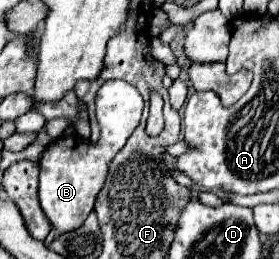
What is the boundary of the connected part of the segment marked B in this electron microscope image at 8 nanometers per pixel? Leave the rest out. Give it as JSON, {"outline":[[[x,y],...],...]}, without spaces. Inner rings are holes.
{"outline":[[[108,81],[108,83],[104,83],[100,87],[98,95],[96,95],[96,115],[98,115],[98,123],[100,123],[100,139],[98,139],[98,143],[90,143],[90,141],[84,141],[80,137],[58,137],[44,151],[44,155],[40,159],[40,189],[38,189],[38,197],[40,197],[40,207],[42,207],[44,215],[48,217],[50,225],[58,233],[74,231],[90,215],[90,211],[94,209],[94,199],[96,199],[100,187],[104,185],[108,163],[110,163],[112,155],[116,155],[116,151],[120,151],[120,145],[126,143],[126,137],[132,135],[132,131],[140,123],[142,107],[144,107],[142,95],[138,93],[138,89],[134,85],[130,85],[126,81]]]}

